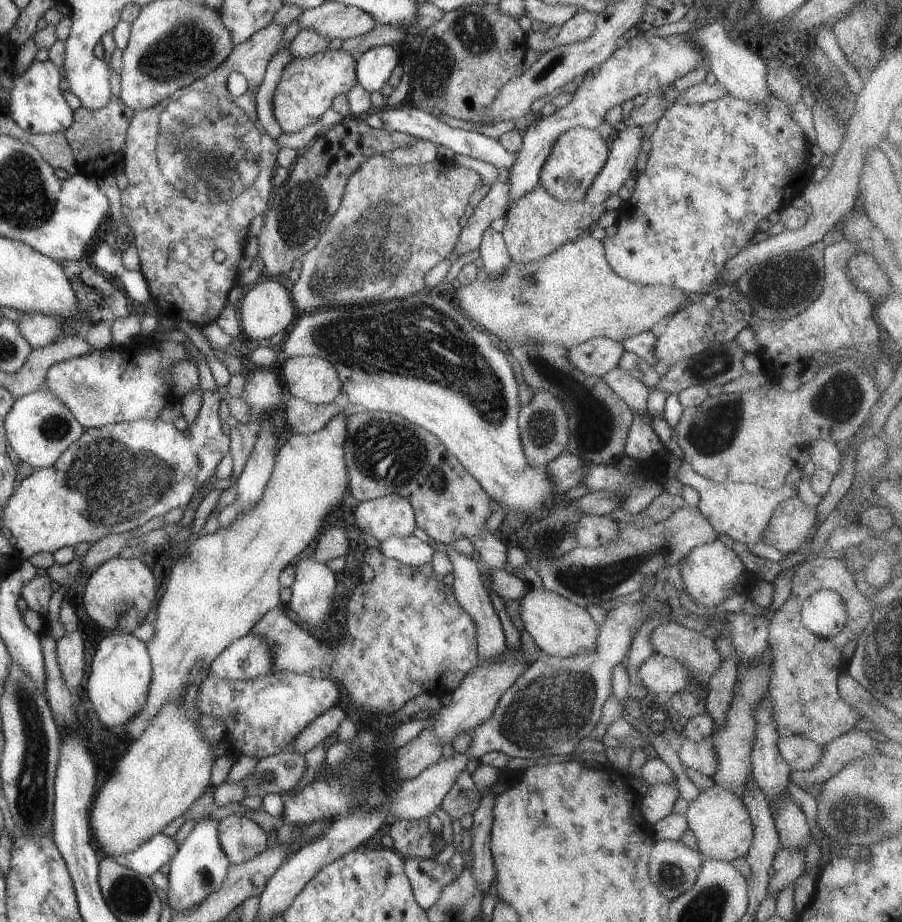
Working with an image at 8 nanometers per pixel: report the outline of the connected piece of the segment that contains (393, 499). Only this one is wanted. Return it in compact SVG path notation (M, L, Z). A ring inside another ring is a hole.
M386 494L360 503L355 519L359 532L374 536L379 543L390 536L411 536L417 528L414 508L400 494Z

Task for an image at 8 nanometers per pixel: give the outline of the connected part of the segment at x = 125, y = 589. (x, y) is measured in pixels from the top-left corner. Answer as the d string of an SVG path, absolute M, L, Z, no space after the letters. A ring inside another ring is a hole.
M112 558L98 566L83 590L82 604L91 620L112 632L132 633L144 623L156 601L156 580L150 568L136 558Z

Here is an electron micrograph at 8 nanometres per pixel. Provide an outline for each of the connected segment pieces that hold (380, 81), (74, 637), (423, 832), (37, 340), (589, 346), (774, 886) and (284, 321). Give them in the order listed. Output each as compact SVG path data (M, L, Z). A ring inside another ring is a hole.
M392 45L370 48L356 59L356 82L370 93L380 91L388 83L398 62L401 62L398 48Z
M79 631L66 633L56 642L57 662L62 680L73 691L81 686L85 674L84 642Z
M410 819L394 822L389 830L394 841L394 851L404 858L428 859L438 854L432 843L436 835L430 831L428 820Z
M21 312L20 322L17 324L20 334L24 336L24 340L32 346L33 350L62 339L62 325L58 318L48 318L38 312L34 314Z
M596 337L568 349L568 360L588 376L604 377L606 372L619 366L625 349L620 342L607 337Z
M780 847L773 858L774 874L769 878L767 894L776 897L781 890L784 890L803 873L804 859L788 854L786 847Z
M270 277L240 298L238 314L241 329L253 339L271 339L293 323L297 316L290 292Z

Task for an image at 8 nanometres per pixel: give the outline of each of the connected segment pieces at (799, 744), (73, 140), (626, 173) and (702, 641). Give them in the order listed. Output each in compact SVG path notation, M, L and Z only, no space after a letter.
M798 735L780 738L777 747L792 771L810 770L818 762L823 749L819 744Z
M111 94L110 102L100 110L88 110L81 106L74 111L74 122L64 136L81 174L99 178L112 173L122 165L125 138L134 113L134 110L114 94Z
M640 126L627 127L626 130L614 133L609 142L608 161L584 196L586 204L598 205L609 196L619 193L626 180L630 179L632 168L637 165L643 136L644 130Z
M674 622L654 628L651 638L655 653L676 658L697 674L712 674L723 661L714 639Z

